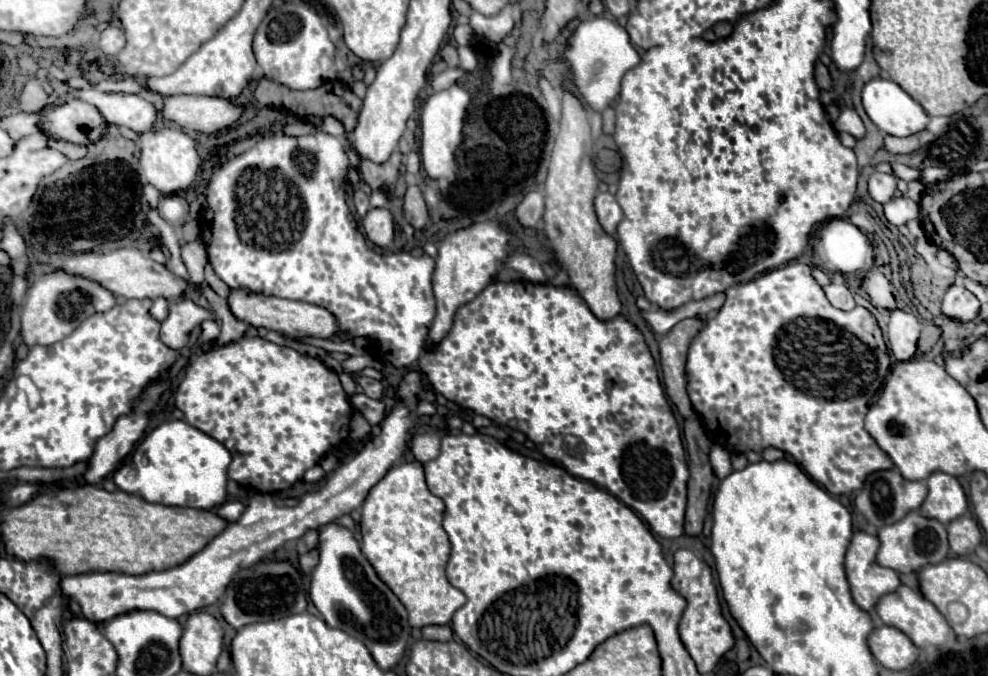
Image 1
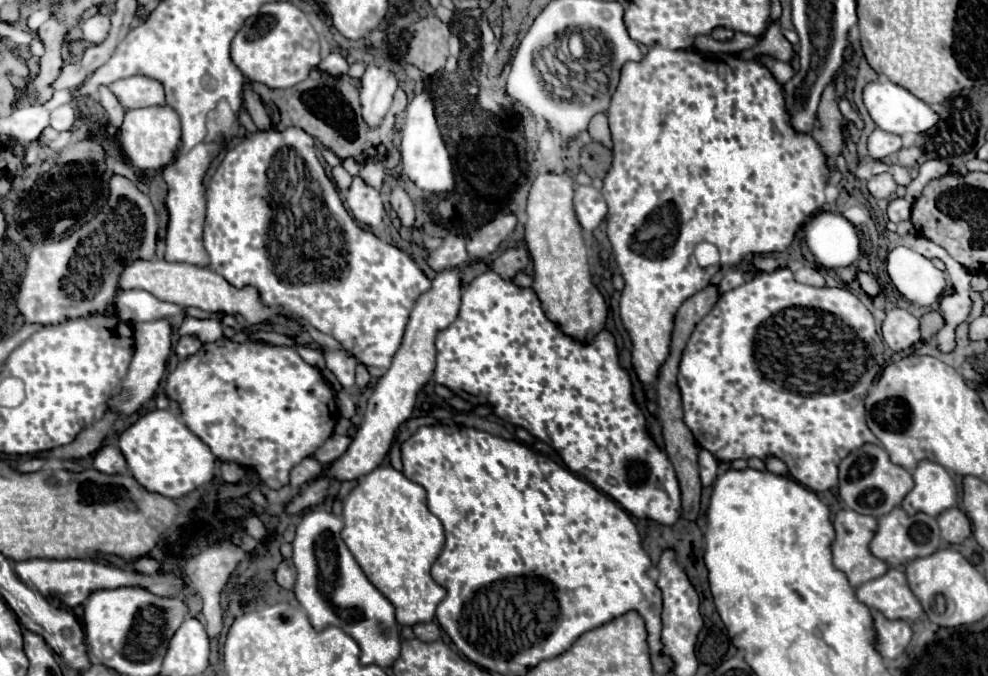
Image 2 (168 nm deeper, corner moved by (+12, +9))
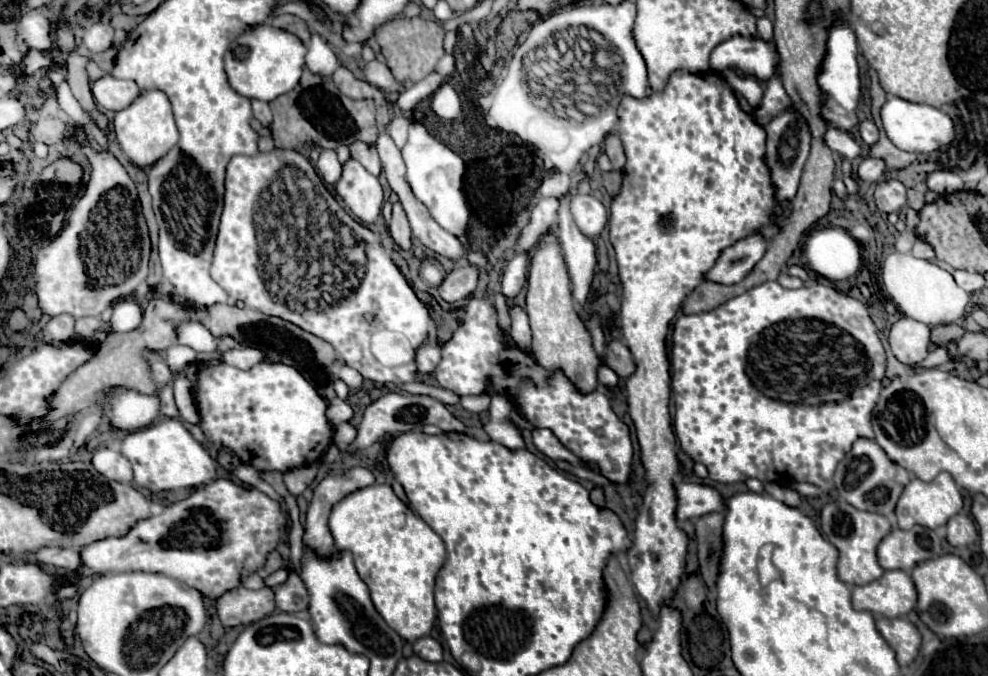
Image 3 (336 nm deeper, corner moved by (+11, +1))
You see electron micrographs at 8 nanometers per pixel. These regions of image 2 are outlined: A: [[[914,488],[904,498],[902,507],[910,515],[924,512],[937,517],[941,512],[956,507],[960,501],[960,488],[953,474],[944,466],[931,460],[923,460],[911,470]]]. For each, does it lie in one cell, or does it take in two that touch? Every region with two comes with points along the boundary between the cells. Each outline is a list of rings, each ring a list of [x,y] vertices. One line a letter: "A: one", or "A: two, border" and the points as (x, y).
A: one

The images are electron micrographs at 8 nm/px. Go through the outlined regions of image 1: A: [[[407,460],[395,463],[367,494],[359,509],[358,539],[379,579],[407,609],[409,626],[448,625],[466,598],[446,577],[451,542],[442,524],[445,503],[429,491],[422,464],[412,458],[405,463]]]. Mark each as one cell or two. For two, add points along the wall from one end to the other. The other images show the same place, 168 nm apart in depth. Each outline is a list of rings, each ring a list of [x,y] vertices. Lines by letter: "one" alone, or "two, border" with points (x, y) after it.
A: one

